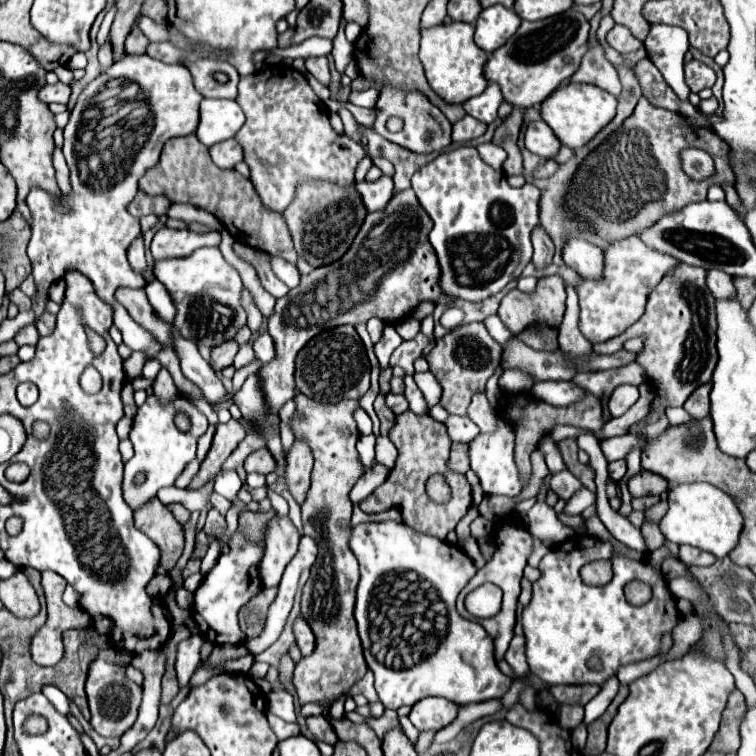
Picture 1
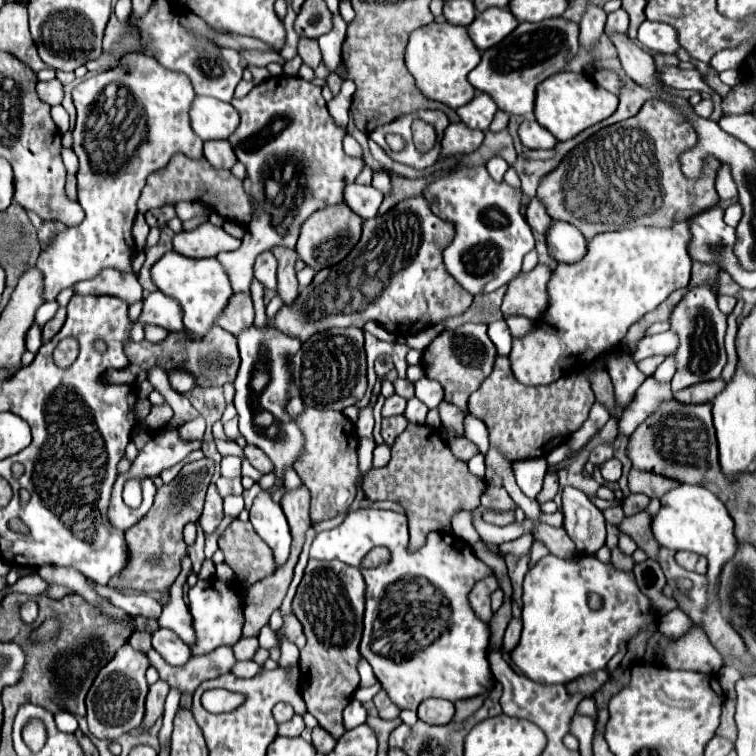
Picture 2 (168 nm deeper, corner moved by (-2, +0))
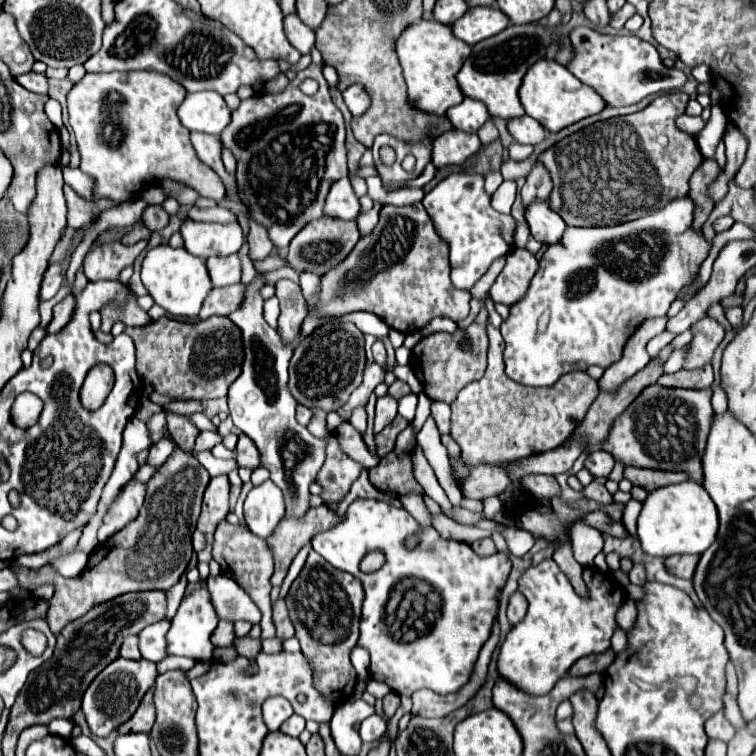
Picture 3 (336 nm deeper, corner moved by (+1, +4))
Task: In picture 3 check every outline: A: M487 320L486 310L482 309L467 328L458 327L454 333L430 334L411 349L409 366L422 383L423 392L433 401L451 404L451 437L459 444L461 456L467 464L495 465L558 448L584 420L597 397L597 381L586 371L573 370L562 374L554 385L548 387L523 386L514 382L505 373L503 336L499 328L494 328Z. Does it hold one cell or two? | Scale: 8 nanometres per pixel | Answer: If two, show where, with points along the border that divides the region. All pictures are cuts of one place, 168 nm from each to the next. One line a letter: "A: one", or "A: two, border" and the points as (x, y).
A: two, border (488, 322), (484, 373), (468, 383), (452, 400), (451, 405)

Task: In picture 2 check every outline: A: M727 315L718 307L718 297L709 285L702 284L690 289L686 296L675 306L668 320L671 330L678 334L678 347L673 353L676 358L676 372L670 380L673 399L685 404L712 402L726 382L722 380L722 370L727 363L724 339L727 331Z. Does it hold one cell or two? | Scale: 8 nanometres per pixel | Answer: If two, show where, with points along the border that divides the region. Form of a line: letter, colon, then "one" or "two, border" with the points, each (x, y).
A: two, border (720, 377), (708, 379), (673, 391)

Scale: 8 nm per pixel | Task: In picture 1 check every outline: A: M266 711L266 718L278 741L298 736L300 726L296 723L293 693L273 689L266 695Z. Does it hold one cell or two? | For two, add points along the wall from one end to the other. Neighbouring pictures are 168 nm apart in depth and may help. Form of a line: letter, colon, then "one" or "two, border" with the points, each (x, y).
A: two, border (267, 712), (271, 711), (287, 721), (295, 722)

